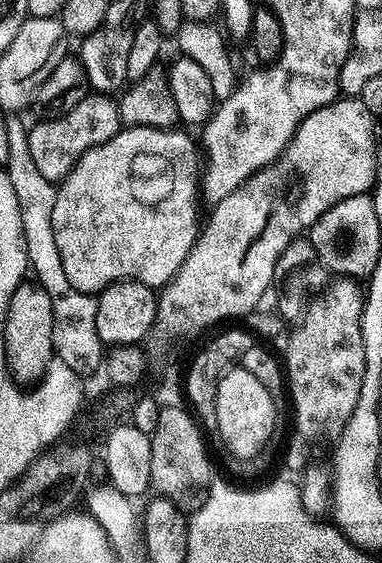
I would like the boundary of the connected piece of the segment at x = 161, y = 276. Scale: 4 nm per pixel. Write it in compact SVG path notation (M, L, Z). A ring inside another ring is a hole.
M122 127L115 138L87 150L60 181L55 210L51 210L51 230L55 230L55 246L59 246L63 271L75 290L100 294L116 280L138 280L160 290L183 266L199 231L199 166L197 170L197 148L192 138L177 131Z

